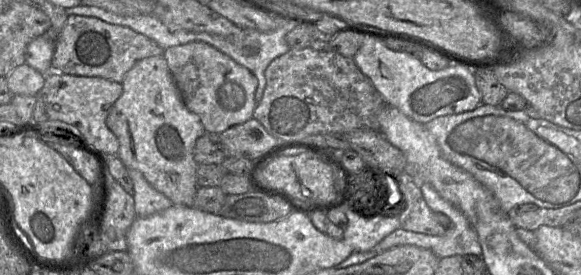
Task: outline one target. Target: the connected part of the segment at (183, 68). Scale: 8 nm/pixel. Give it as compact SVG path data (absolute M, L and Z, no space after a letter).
M200 41L169 47L163 51L163 56L185 106L199 117L206 132L220 134L253 118L257 106L255 91L258 81L247 68Z

